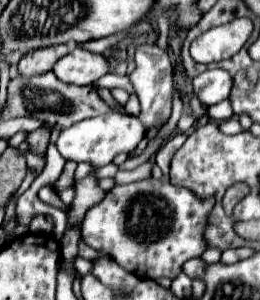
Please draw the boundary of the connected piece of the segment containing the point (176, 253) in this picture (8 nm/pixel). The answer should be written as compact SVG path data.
M140 179L118 185L106 193L102 203L92 205L82 219L82 239L96 251L110 255L118 265L136 277L174 279L182 263L206 251L202 237L206 215L214 197L198 199L194 193L160 179Z

